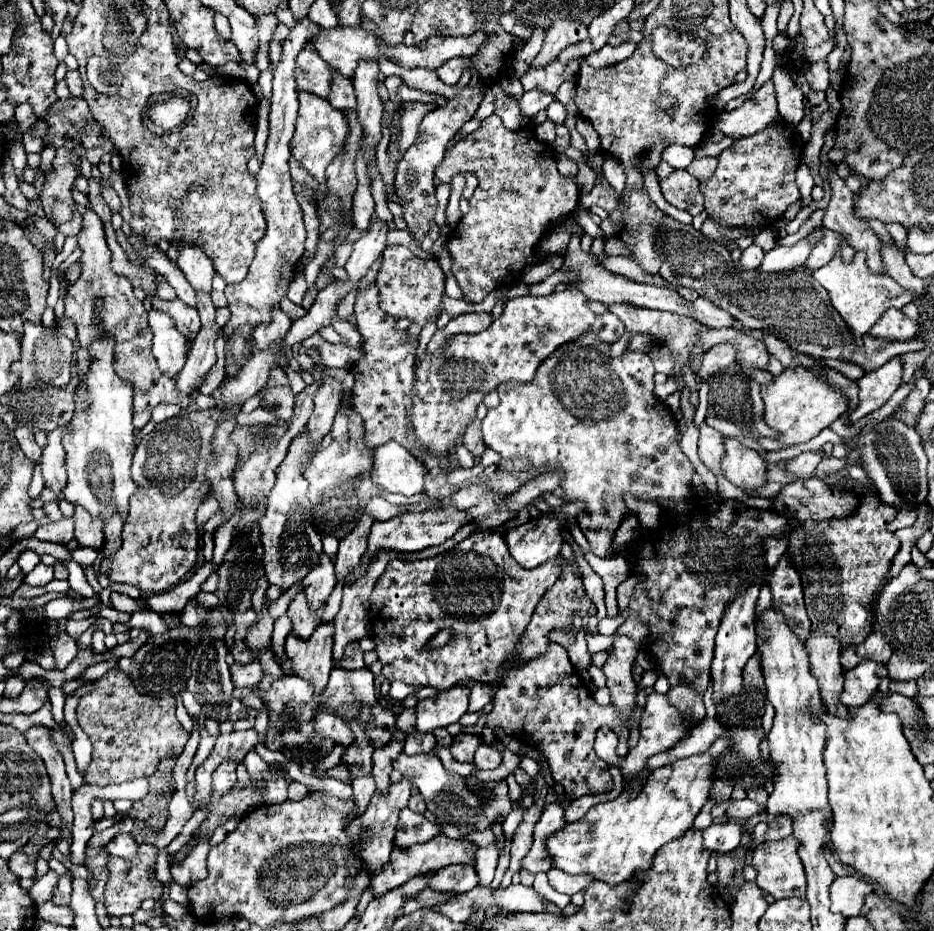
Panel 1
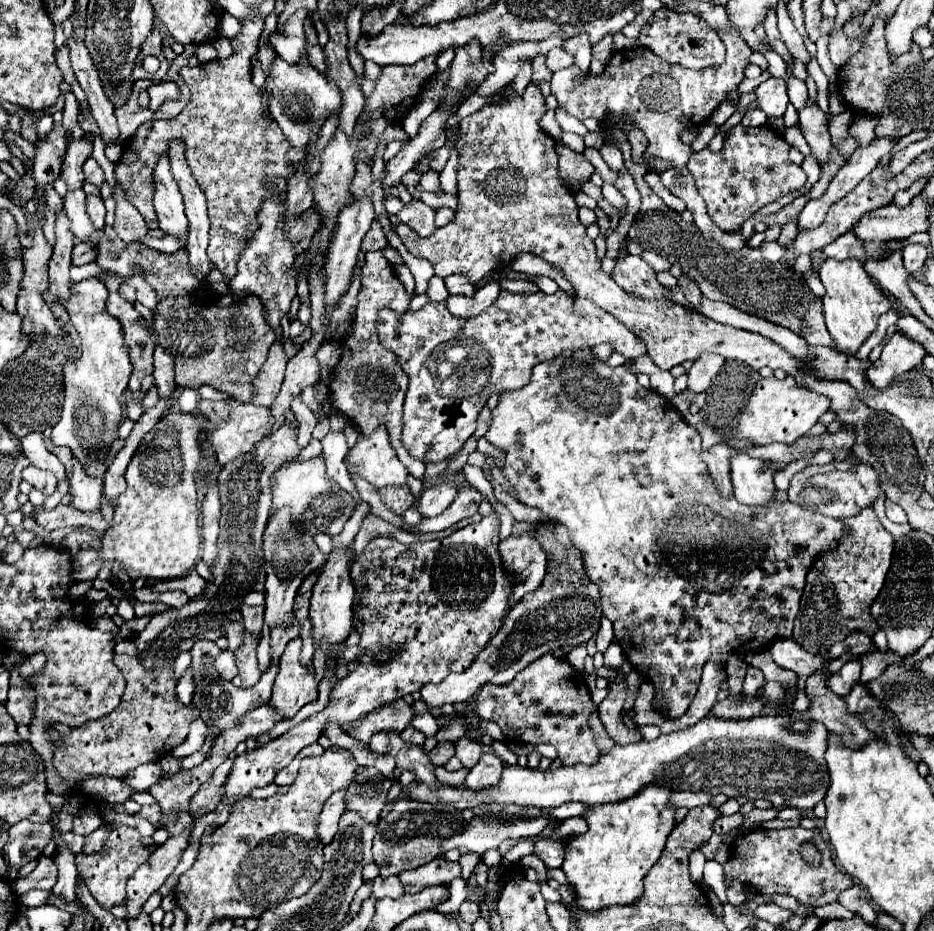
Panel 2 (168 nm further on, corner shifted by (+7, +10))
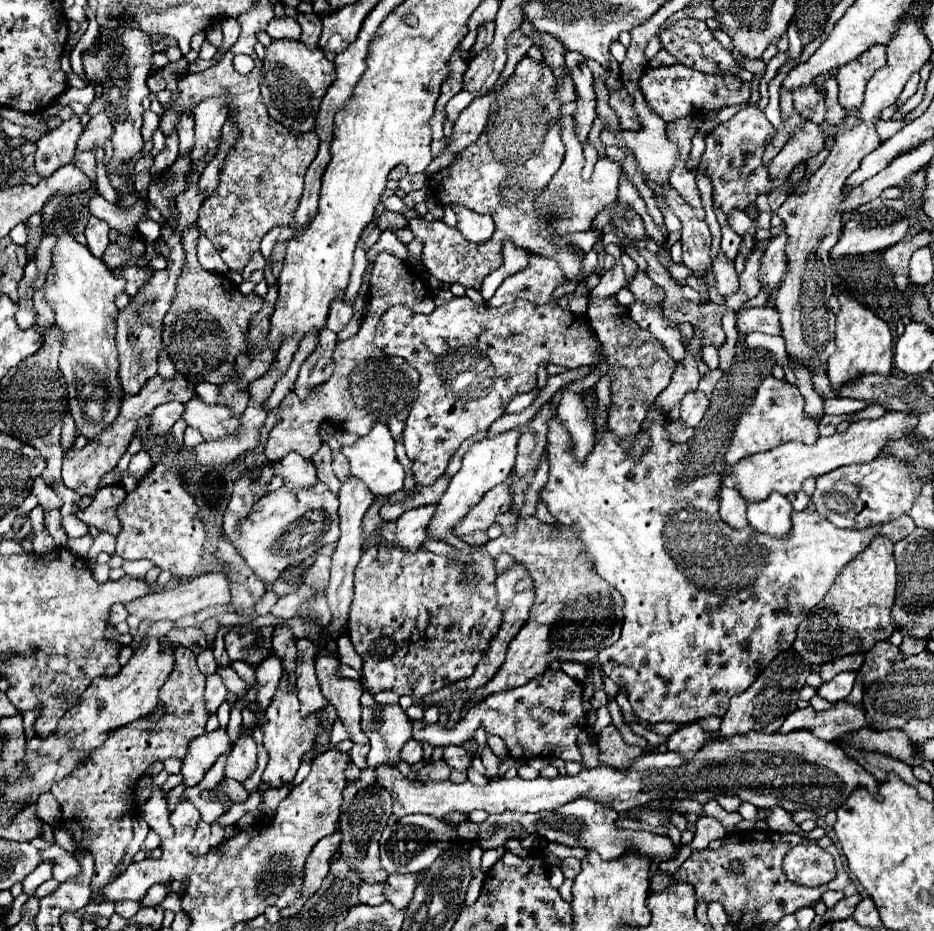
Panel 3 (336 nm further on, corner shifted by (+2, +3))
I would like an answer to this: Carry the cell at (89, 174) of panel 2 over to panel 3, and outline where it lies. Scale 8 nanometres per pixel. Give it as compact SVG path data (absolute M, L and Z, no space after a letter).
M82 152L74 156L74 164L92 180L92 186L96 186L96 156L92 152Z

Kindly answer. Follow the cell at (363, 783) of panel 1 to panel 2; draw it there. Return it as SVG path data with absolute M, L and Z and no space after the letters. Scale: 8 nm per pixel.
M337 791L331 795L331 799L325 803L321 815L319 815L319 825L317 825L317 837L321 839L323 845L329 843L329 839L333 839L333 835L337 833L337 825L339 825L339 817L345 811L345 791Z

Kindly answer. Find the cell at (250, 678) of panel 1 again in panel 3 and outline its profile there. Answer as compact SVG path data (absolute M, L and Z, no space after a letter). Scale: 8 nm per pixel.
M210 674L206 676L206 692L204 692L204 698L206 698L206 706L208 706L208 712L210 714L216 714L218 706L224 702L228 690L220 678L220 674Z

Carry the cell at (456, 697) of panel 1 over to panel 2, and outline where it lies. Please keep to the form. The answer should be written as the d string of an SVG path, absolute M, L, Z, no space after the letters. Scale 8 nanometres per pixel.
M547 521L547 523L513 523L513 535L521 533L535 533L541 549L547 555L547 575L541 587L529 595L525 595L505 617L501 631L489 641L489 647L477 655L473 667L463 673L453 673L445 677L441 683L425 685L421 689L421 697L429 707L441 707L445 703L459 703L471 701L477 691L485 683L505 685L509 683L519 671L523 671L529 663L537 661L541 655L555 651L555 649L571 649L577 645L585 645L591 637L597 635L603 619L601 611L601 595L599 587L587 577L581 561L581 553L573 547L569 533L565 531L563 523Z

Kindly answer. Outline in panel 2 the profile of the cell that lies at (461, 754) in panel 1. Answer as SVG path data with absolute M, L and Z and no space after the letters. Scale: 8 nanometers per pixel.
M439 743L433 751L429 751L429 761L435 767L443 767L453 755L455 755L455 745L453 743Z

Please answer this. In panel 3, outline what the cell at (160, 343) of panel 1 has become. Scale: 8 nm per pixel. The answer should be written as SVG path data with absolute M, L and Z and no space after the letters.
M172 402L166 406L156 406L150 416L148 432L156 434L156 436L164 436L174 426L174 422L182 416L182 412L184 412L184 406L178 402Z

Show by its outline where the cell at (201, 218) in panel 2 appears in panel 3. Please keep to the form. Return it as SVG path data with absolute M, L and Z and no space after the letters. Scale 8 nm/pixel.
M180 114L176 132L180 136L180 154L188 154L194 146L194 118L192 118L192 114Z

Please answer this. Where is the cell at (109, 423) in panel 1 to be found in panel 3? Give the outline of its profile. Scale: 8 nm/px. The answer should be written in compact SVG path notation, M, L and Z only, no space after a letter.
M56 222L46 234L54 234L58 238L52 260L54 260L54 276L56 284L46 284L44 300L56 312L56 326L64 332L64 350L60 354L60 370L64 374L68 394L70 394L70 414L76 424L76 434L86 436L92 442L104 428L108 428L118 412L120 412L120 376L118 376L118 350L116 350L116 316L118 308L114 304L116 296L124 292L124 278L114 276L112 270L106 268L100 258L94 258L90 250L74 240L74 236L64 228L62 222Z

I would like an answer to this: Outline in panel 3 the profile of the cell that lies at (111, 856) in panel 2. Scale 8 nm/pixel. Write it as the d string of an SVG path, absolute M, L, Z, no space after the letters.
M178 646L174 650L174 670L158 692L160 702L164 702L164 716L158 720L144 716L118 730L110 730L106 742L94 748L70 776L56 782L50 790L62 808L74 808L74 840L94 856L94 876L90 884L94 902L104 902L102 888L116 878L118 866L134 836L132 818L138 812L132 800L138 778L158 760L184 758L188 744L204 734L206 720L210 718L204 702L204 680L206 676L198 670L196 656L188 648Z

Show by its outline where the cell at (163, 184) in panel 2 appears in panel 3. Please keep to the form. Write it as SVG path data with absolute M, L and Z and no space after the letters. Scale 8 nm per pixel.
M174 132L174 134L170 134L166 138L164 150L158 156L154 156L154 168L156 168L156 172L164 172L166 168L170 168L176 162L176 158L178 158L178 134Z

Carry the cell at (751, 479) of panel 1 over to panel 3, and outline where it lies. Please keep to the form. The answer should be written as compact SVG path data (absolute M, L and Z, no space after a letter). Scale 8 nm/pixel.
M772 492L766 500L760 502L748 502L748 522L754 530L784 538L790 530L790 514L792 504L786 496Z

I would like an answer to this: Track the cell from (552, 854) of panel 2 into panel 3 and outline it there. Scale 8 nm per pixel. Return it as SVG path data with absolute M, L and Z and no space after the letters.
M566 858L566 860L562 860L560 870L564 872L564 878L570 878L570 880L572 880L572 878L578 874L578 870L580 870L580 860L576 860L576 858Z

